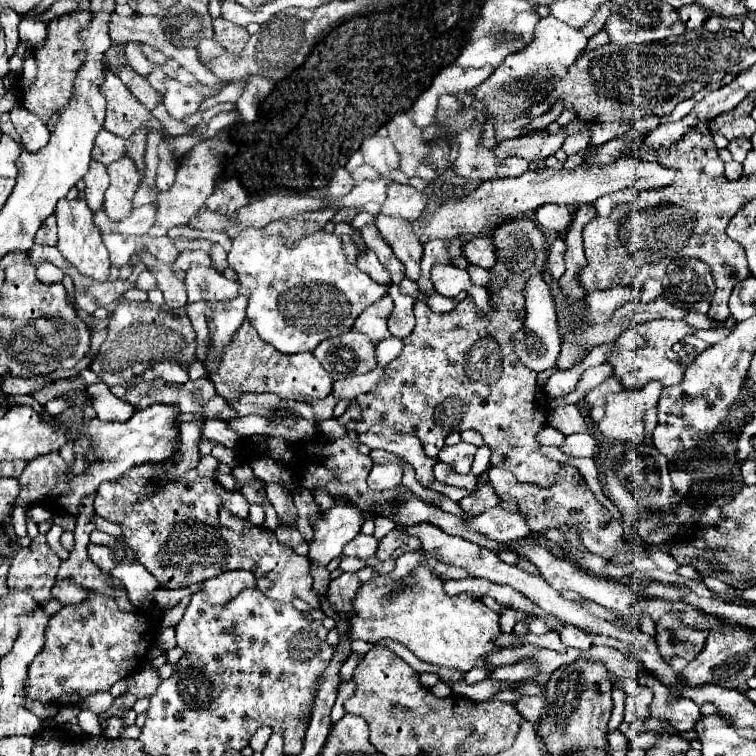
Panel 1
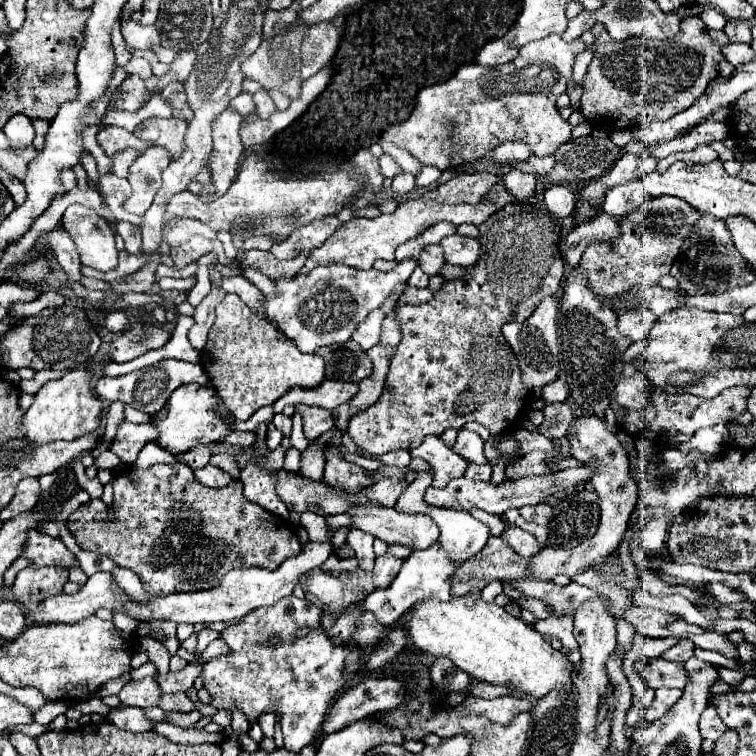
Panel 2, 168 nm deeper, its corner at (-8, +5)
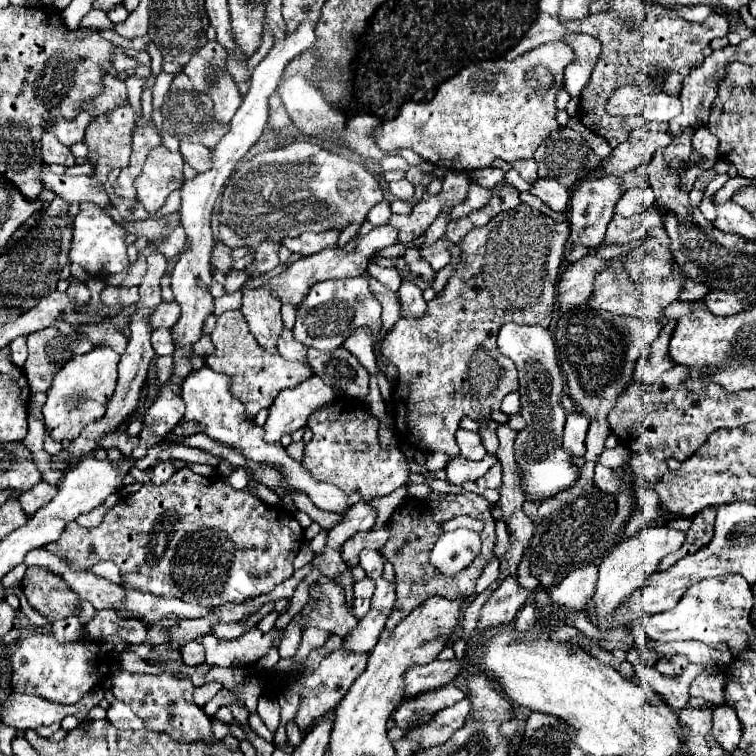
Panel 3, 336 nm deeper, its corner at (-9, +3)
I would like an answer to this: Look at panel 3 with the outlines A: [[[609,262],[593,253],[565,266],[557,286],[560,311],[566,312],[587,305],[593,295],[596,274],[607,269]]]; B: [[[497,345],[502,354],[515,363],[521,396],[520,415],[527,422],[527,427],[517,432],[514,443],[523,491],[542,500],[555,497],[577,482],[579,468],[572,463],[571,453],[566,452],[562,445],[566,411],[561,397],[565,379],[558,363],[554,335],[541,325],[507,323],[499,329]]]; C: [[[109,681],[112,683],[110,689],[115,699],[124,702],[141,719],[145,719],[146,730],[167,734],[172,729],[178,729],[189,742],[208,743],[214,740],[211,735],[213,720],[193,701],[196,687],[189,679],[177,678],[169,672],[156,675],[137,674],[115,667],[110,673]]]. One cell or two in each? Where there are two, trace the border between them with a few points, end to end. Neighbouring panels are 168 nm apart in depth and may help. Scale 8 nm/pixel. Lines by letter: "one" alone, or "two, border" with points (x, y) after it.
A: one
B: one
C: one

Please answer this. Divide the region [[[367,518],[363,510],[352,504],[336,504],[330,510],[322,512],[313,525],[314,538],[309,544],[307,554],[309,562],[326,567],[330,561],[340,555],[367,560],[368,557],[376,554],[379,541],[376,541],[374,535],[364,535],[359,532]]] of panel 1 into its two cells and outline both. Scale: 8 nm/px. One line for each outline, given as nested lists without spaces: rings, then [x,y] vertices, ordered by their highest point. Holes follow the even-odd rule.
[[[336,504],[324,511],[313,525],[314,538],[309,544],[307,558],[311,564],[324,566],[343,555],[343,547],[359,535],[368,516],[352,504]]]
[[[359,532],[359,535],[352,539],[352,542],[343,547],[343,555],[367,560],[368,557],[370,558],[370,556],[376,554],[378,542],[374,535],[364,535]]]

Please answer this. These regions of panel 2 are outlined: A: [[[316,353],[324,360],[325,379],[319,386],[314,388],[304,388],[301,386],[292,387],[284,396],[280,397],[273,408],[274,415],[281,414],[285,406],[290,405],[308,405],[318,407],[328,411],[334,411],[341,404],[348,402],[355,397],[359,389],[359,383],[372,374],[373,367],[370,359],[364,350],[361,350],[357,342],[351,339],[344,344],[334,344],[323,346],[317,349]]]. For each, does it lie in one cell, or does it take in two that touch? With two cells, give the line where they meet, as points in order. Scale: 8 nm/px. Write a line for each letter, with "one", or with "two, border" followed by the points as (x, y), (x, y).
A: two, border (325, 379), (356, 381), (358, 383)

